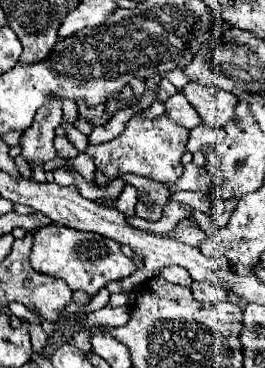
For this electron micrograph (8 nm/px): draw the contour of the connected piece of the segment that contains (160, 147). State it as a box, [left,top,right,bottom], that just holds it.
[86,114,188,184]

